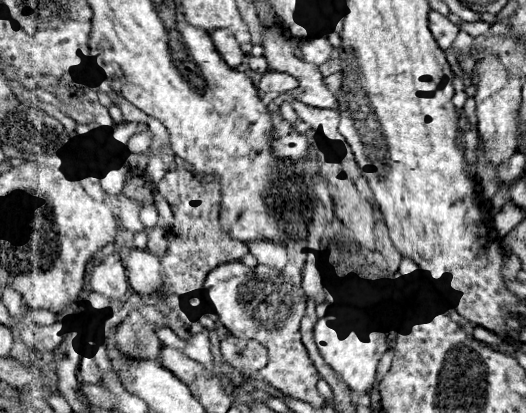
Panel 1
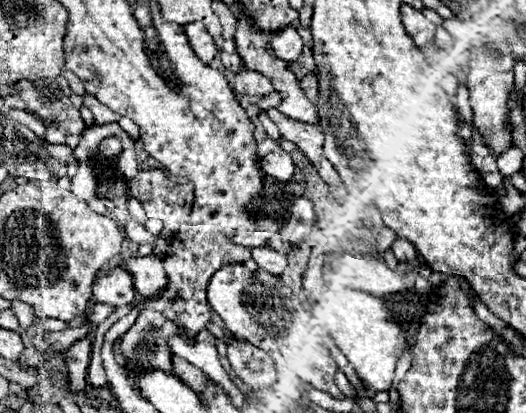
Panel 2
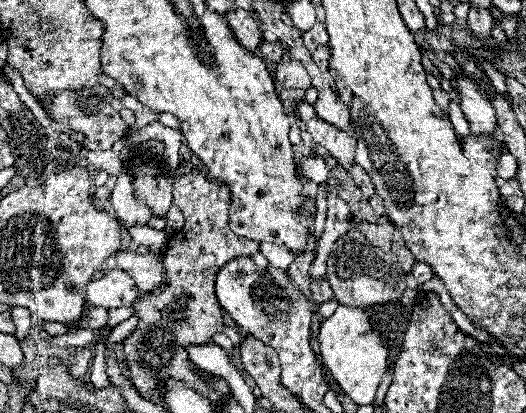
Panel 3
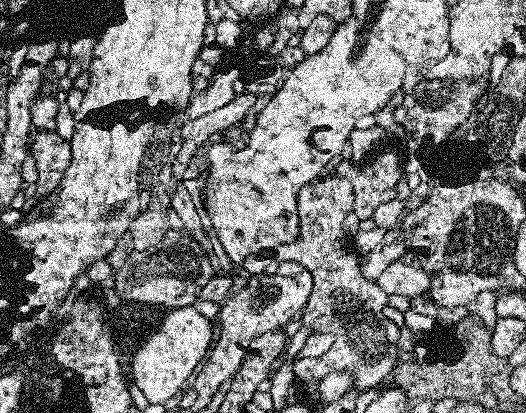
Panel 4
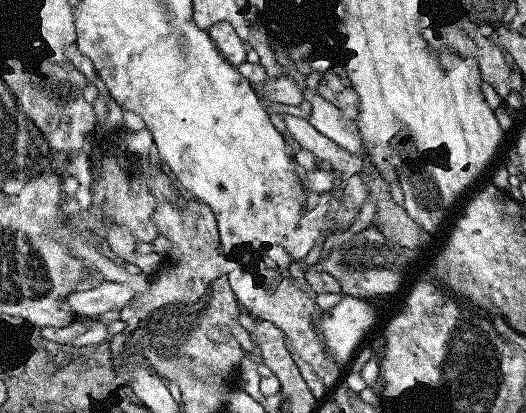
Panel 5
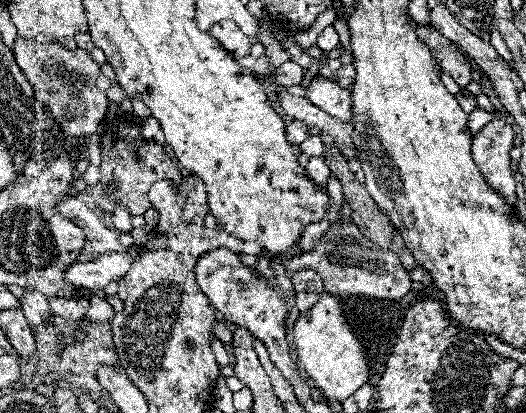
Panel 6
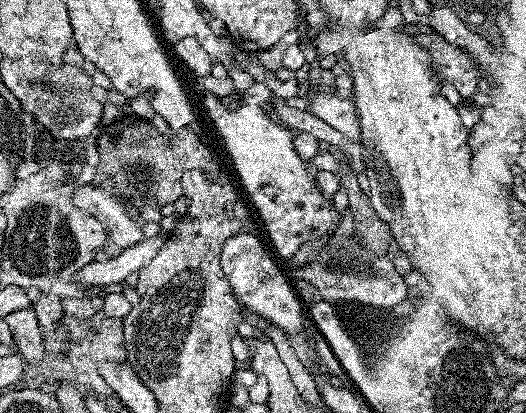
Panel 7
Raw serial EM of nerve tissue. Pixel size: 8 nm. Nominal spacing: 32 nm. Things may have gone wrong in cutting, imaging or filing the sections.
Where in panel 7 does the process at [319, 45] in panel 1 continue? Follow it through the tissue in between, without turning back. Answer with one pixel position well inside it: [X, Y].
[294, 58]

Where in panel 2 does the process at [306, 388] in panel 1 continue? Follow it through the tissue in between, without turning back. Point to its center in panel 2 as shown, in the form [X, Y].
[271, 318]

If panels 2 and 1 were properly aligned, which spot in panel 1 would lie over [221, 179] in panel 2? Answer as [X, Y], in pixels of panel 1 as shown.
[243, 170]

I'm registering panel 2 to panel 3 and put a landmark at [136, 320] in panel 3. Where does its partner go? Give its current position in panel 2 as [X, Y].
[132, 317]

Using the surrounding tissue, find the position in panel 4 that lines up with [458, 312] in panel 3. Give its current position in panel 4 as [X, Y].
[55, 312]

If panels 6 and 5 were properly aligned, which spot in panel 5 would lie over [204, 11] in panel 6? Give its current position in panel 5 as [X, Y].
[202, 11]

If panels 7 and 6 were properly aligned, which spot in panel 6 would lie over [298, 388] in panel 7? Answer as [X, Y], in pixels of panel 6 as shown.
[279, 397]

